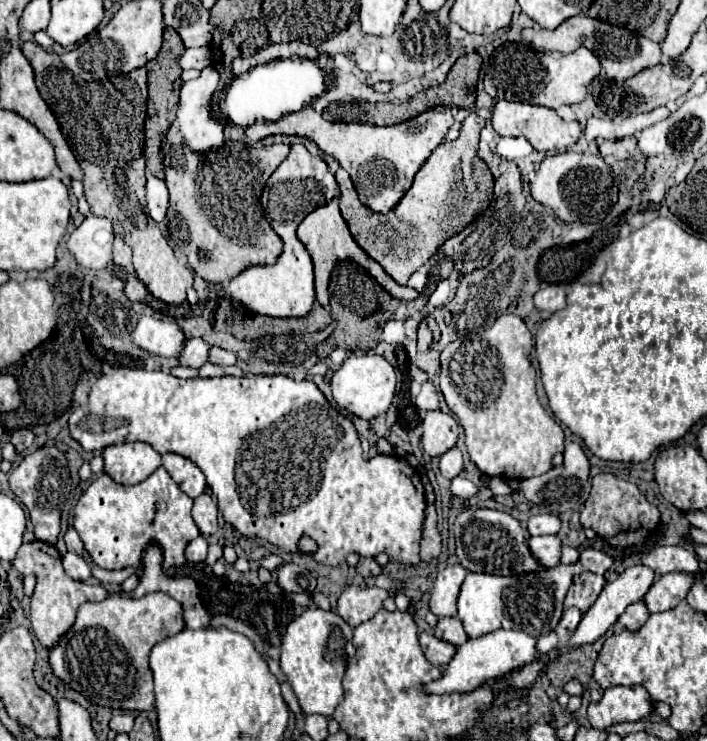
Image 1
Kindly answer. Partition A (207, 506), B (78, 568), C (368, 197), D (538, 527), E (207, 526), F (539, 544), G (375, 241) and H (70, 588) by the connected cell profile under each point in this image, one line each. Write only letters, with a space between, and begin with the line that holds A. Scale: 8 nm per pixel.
A E
B
C
D
F
G
H

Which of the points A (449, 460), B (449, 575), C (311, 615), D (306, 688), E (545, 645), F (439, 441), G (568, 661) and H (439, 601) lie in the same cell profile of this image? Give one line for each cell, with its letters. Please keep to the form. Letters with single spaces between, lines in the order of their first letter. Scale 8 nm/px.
A
B H
C D
E
F
G

